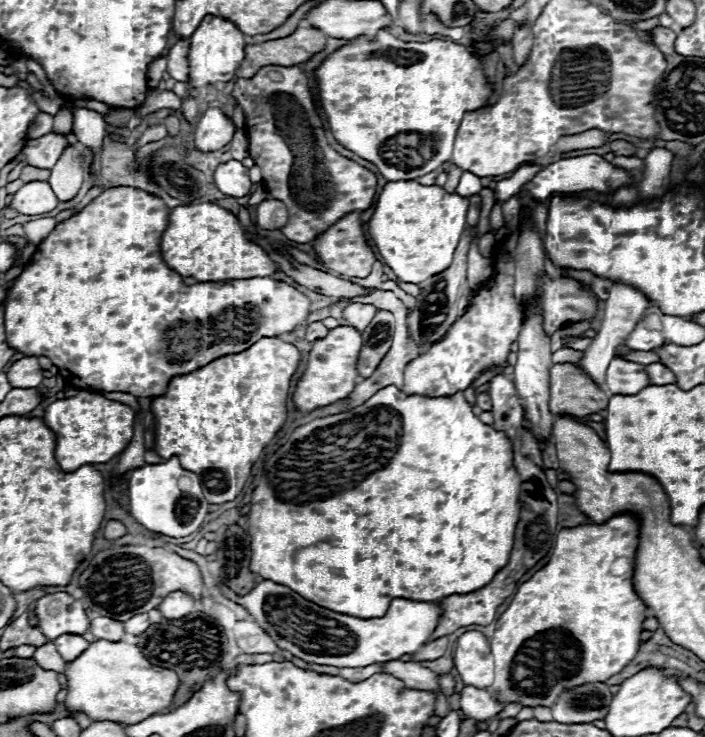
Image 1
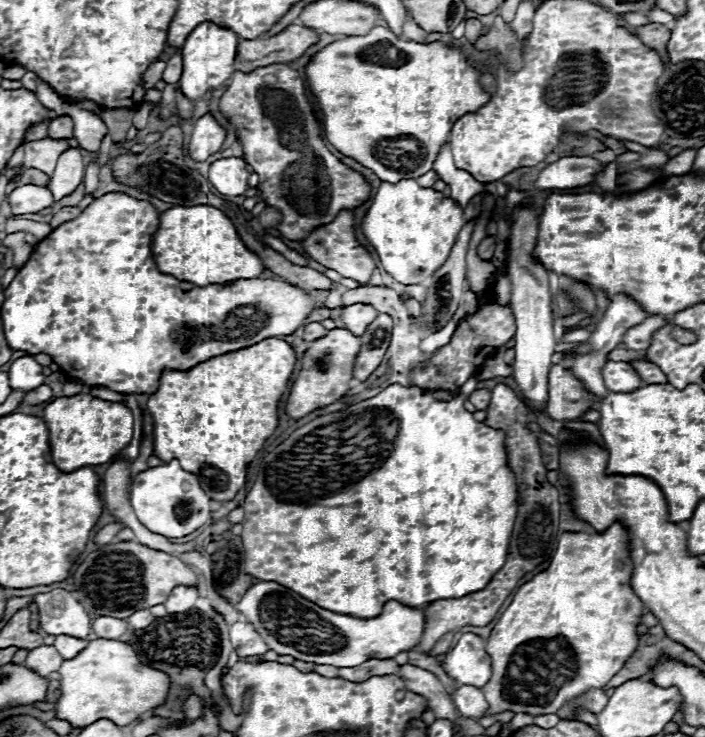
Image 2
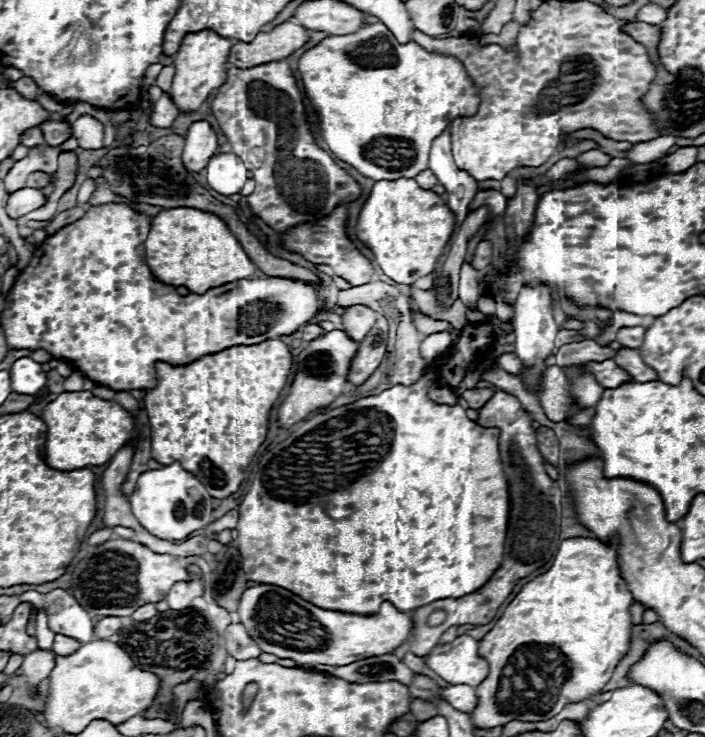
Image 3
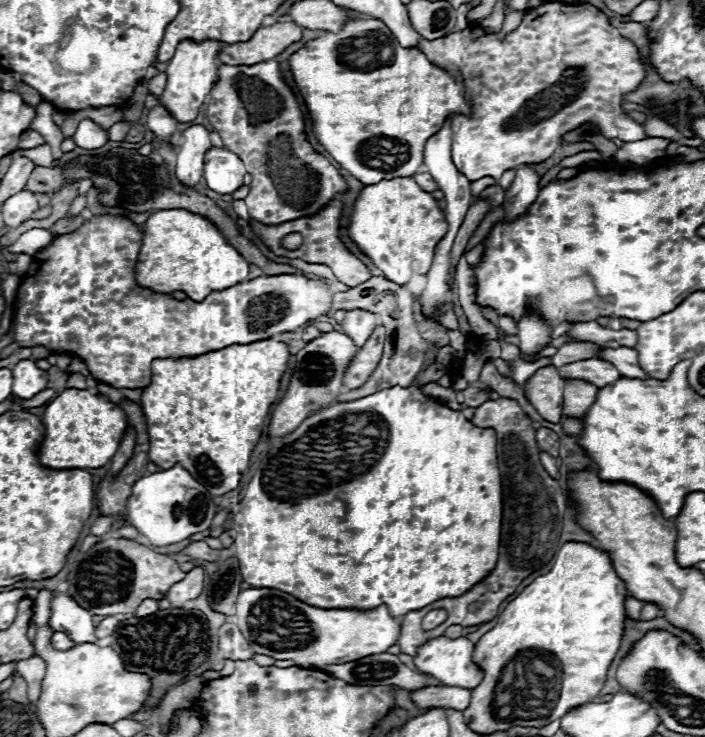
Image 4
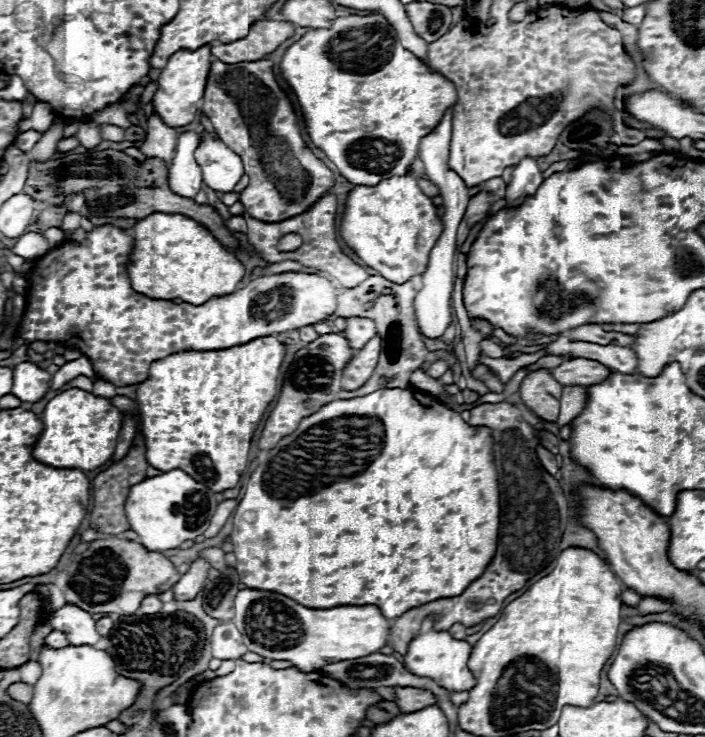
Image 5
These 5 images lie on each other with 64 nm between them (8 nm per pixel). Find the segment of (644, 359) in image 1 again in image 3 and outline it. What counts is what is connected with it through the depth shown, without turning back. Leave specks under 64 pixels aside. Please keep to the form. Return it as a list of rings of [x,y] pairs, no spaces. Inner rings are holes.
[[[582,340],[582,342],[560,346],[560,350],[556,354],[556,364],[564,368],[568,364],[580,364],[580,362],[586,362],[586,360],[602,362],[602,360],[616,358],[616,352],[618,350],[614,350],[614,348],[598,346],[594,340]]]

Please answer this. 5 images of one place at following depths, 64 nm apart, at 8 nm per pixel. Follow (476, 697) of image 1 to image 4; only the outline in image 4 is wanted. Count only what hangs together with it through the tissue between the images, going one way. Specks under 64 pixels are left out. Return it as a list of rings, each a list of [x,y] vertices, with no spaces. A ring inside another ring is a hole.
[[[430,686],[424,690],[410,692],[410,696],[420,708],[440,706],[440,708],[466,710],[470,704],[470,690],[458,686]]]

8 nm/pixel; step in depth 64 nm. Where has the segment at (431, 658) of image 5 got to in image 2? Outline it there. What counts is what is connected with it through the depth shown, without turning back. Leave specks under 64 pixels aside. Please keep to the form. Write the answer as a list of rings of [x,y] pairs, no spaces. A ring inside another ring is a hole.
[[[462,634],[460,640],[456,642],[456,646],[446,654],[446,660],[444,660],[444,670],[454,678],[458,680],[460,684],[468,684],[468,686],[476,686],[476,688],[482,688],[490,678],[492,678],[492,660],[486,652],[486,642],[482,636],[478,634]]]

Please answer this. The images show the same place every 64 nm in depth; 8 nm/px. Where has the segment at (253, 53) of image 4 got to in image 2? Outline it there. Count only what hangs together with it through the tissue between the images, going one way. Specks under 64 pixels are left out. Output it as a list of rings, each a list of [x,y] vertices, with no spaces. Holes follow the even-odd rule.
[[[292,24],[274,38],[242,40],[234,68],[240,72],[252,72],[268,64],[288,64],[298,60],[310,46],[320,40],[318,32],[306,26]]]

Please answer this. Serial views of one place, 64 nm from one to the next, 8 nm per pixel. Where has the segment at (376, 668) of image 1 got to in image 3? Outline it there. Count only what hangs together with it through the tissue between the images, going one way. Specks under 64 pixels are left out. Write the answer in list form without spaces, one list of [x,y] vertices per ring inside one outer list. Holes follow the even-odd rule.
[[[388,654],[388,656],[372,656],[356,664],[348,664],[344,668],[326,668],[326,674],[356,684],[372,680],[400,680],[402,684],[408,686],[412,670],[404,662],[400,662],[394,654]]]

